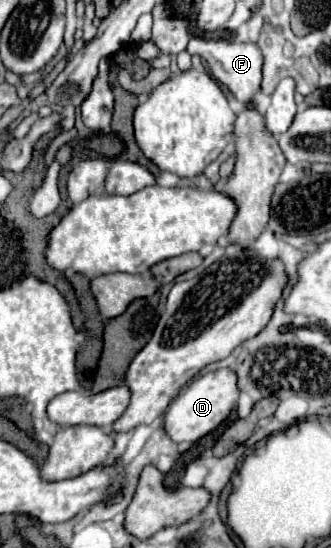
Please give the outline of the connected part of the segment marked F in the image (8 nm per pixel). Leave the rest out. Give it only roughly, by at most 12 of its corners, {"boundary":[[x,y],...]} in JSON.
{"boundary":[[190,38],[198,54],[242,104],[252,108],[262,84],[256,44]]}

